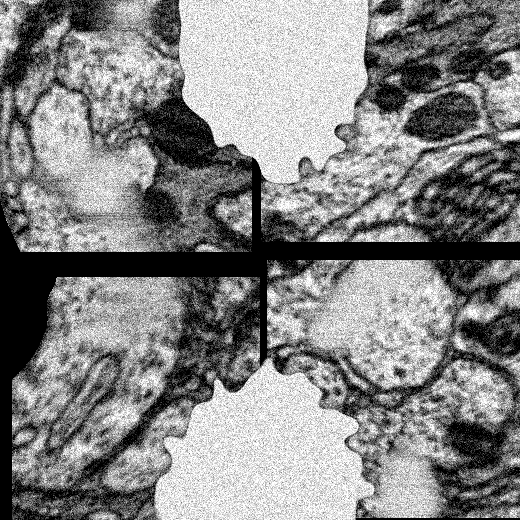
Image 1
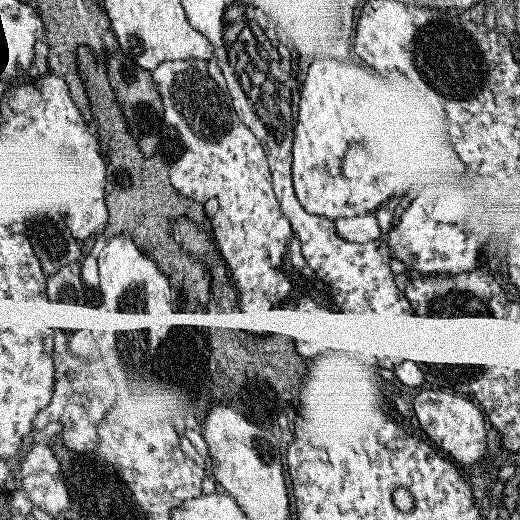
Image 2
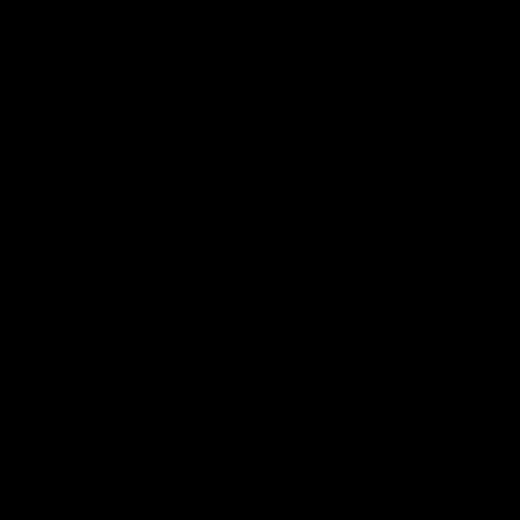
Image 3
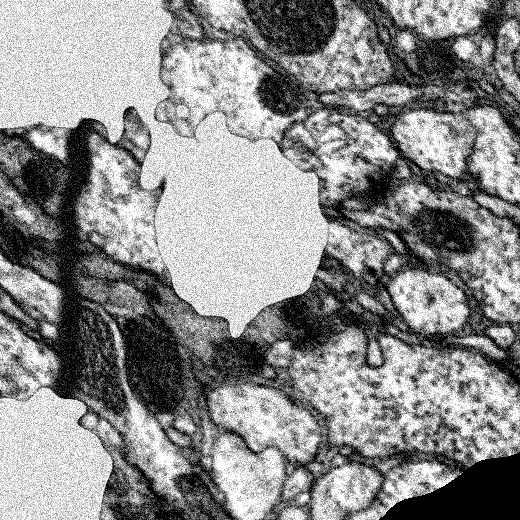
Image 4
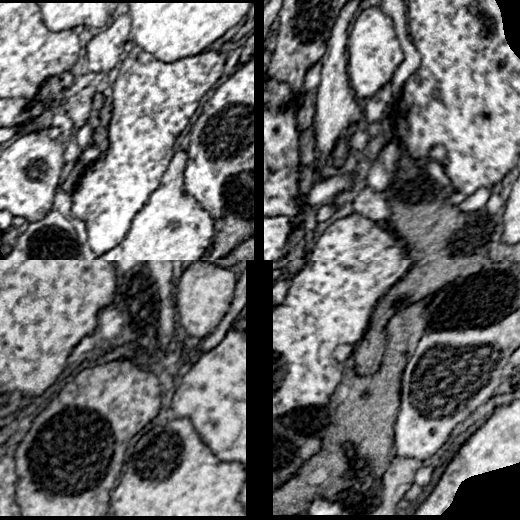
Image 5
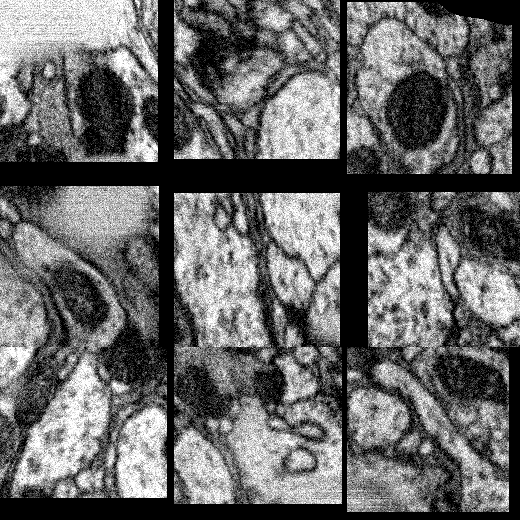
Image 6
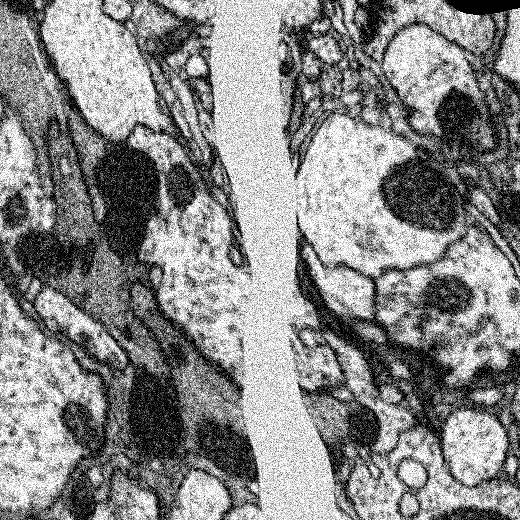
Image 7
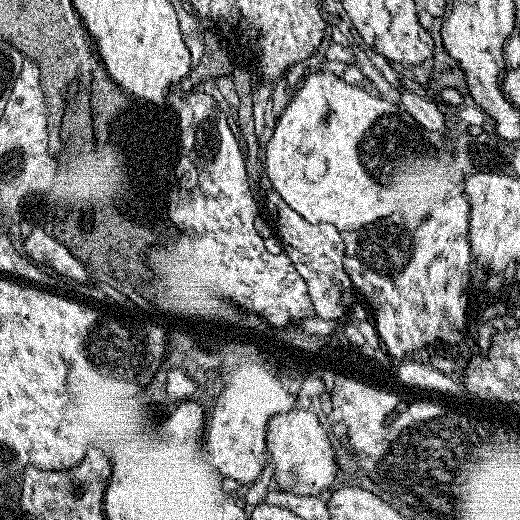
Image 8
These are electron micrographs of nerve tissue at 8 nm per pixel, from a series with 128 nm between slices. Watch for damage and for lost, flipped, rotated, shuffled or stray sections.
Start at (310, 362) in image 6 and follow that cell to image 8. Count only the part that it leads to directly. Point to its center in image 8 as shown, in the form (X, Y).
(353, 333)

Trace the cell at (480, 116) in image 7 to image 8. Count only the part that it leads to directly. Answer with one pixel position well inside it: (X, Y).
(383, 12)

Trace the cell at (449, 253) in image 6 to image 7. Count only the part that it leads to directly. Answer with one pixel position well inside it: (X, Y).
(479, 198)

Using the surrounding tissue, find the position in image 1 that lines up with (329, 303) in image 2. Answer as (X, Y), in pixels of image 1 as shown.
(250, 310)

